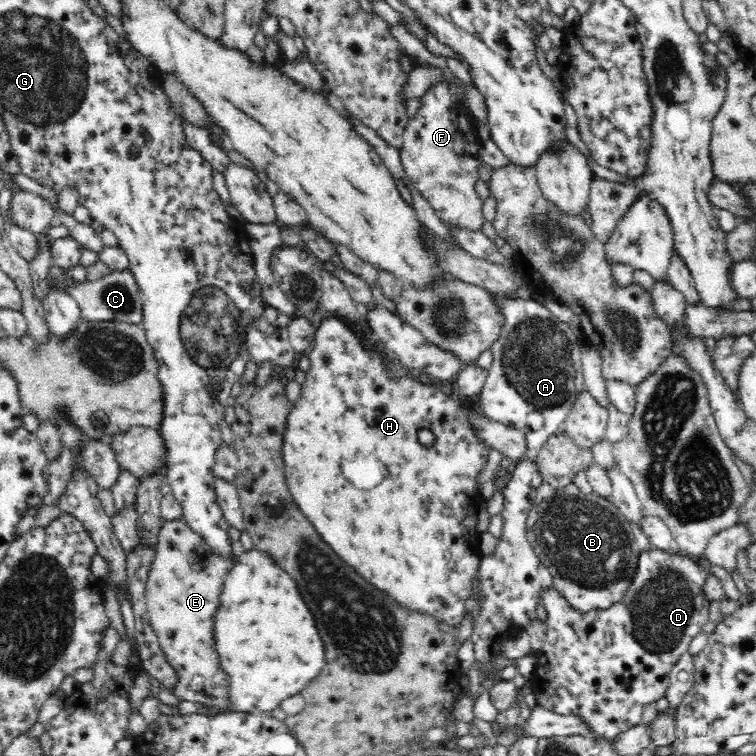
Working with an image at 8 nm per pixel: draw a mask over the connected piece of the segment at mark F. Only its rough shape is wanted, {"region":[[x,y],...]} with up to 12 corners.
{"region":[[447,81],[420,99],[399,150],[449,227],[480,231],[482,156]]}

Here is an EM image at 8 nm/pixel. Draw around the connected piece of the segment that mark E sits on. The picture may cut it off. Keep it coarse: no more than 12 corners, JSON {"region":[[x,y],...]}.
{"region":[[184,518],[158,532],[149,625],[173,694],[228,708],[212,618],[234,560]]}

